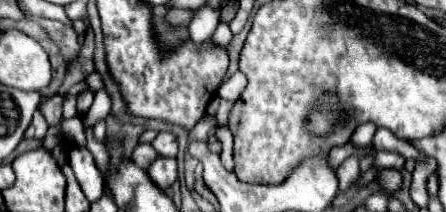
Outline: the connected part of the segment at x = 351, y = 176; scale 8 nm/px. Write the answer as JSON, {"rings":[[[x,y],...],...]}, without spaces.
{"rings":[[[349,156],[339,168],[337,168],[337,176],[339,176],[339,192],[345,192],[349,184],[353,184],[359,174],[361,174],[361,168],[359,168],[359,162],[361,158],[359,156]]]}

